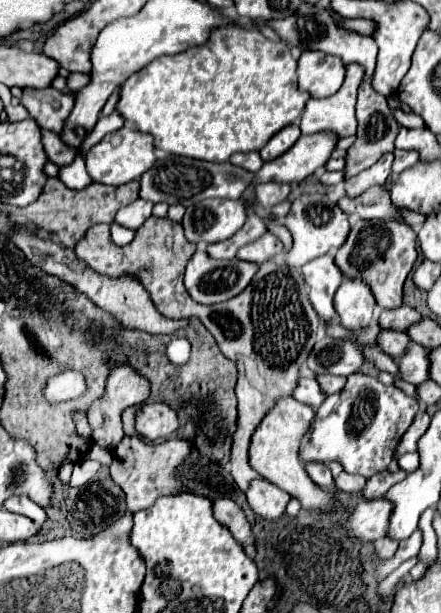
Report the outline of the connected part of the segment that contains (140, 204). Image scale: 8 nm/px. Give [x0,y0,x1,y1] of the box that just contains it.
[115,198,153,229]

